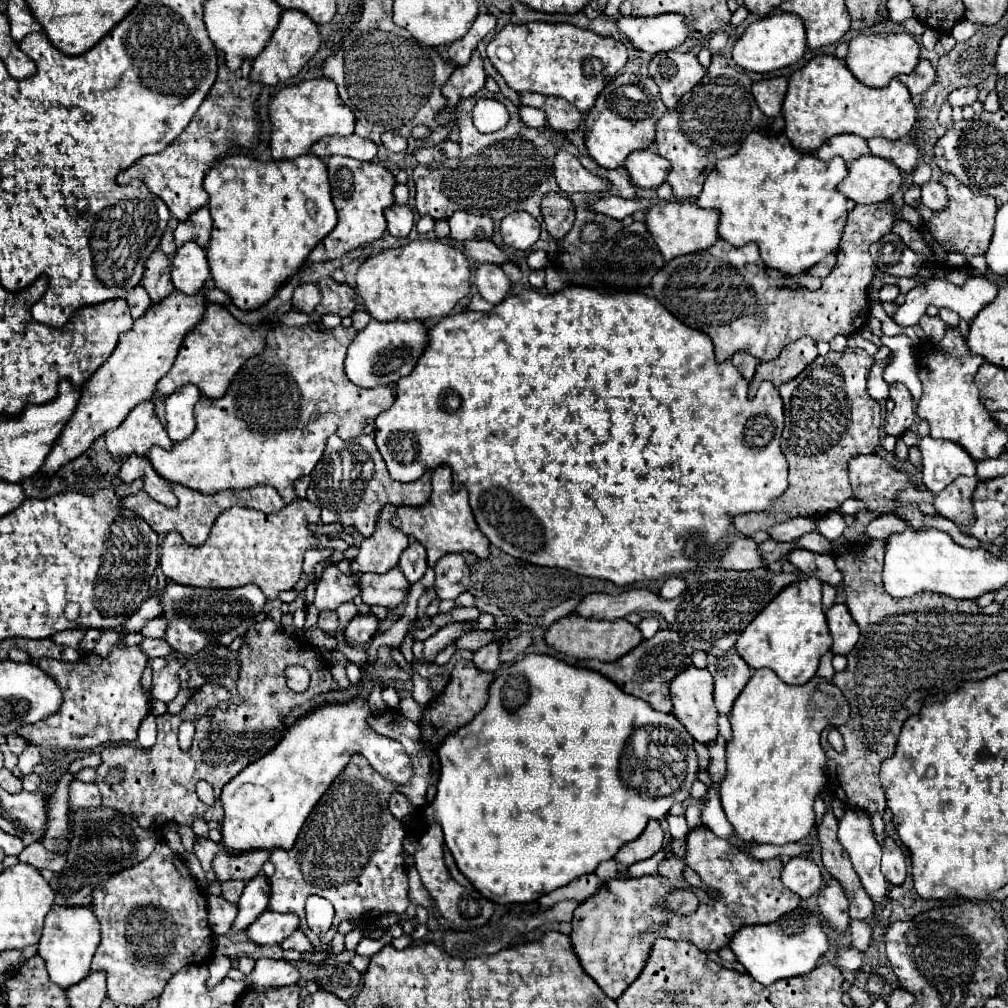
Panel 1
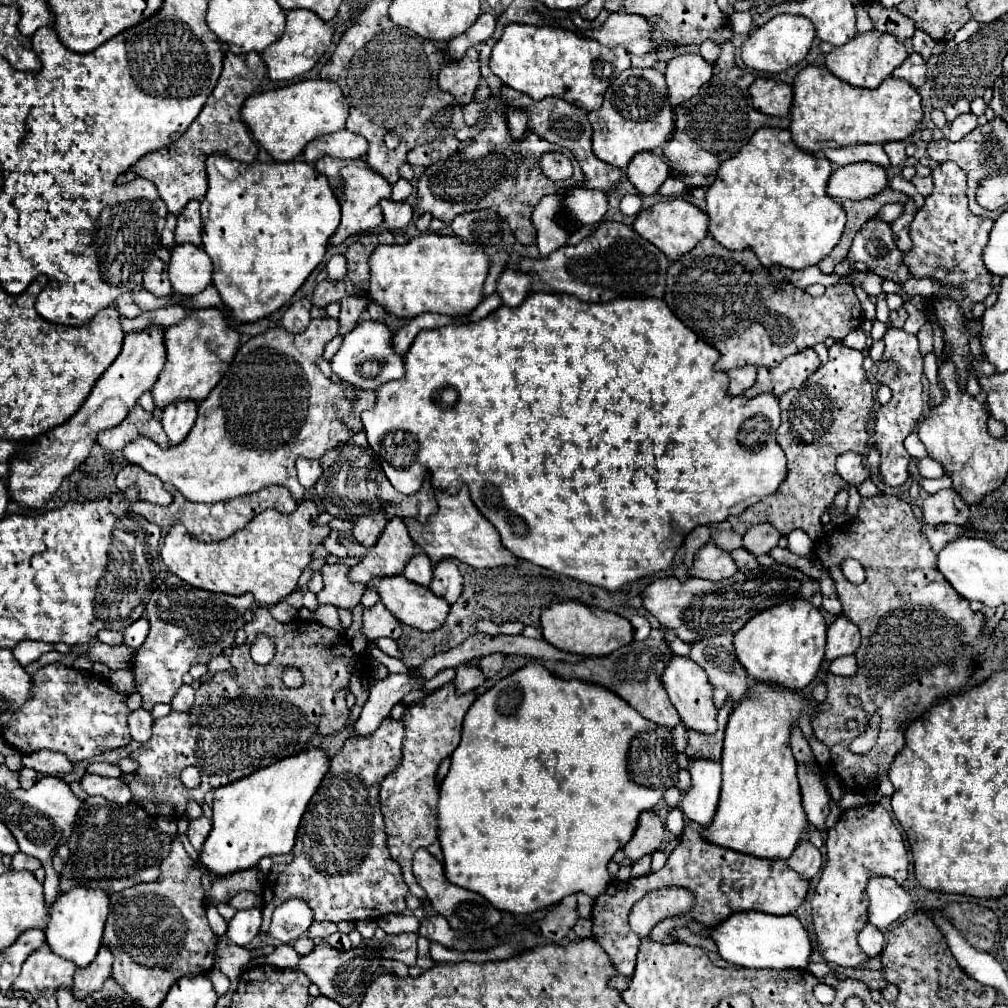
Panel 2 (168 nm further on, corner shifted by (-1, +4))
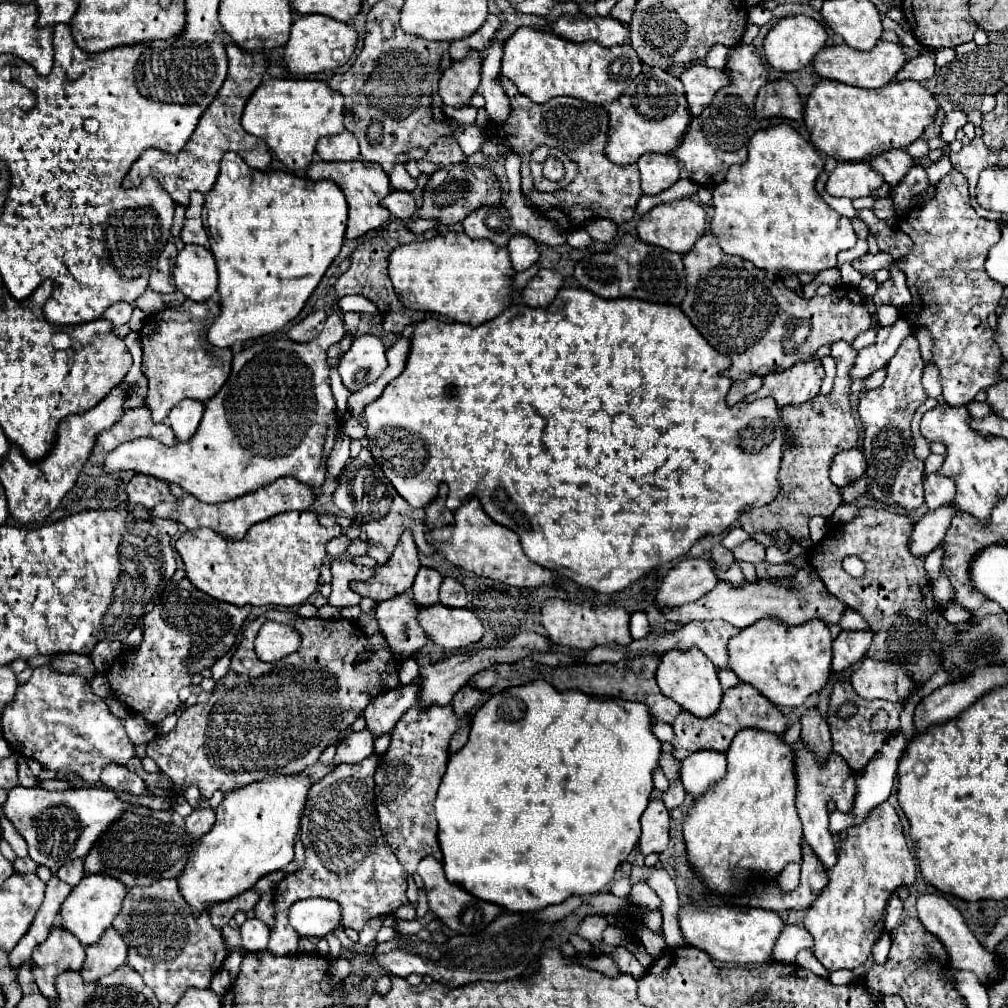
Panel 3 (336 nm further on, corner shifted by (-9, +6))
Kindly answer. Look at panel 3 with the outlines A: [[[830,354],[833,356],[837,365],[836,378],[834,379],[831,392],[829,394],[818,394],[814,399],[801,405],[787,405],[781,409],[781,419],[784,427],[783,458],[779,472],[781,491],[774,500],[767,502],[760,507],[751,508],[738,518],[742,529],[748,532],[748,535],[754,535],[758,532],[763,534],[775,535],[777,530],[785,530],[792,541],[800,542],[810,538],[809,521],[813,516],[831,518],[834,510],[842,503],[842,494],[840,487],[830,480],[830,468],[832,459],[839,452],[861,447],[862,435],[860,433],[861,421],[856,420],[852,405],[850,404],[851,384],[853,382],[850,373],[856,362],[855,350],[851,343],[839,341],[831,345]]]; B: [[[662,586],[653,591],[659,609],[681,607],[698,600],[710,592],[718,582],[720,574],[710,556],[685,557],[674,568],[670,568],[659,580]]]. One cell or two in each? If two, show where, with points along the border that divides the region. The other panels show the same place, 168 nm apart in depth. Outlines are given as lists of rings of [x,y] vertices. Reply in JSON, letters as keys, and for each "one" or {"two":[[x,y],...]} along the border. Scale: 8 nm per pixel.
{"A":"one","B":"one"}

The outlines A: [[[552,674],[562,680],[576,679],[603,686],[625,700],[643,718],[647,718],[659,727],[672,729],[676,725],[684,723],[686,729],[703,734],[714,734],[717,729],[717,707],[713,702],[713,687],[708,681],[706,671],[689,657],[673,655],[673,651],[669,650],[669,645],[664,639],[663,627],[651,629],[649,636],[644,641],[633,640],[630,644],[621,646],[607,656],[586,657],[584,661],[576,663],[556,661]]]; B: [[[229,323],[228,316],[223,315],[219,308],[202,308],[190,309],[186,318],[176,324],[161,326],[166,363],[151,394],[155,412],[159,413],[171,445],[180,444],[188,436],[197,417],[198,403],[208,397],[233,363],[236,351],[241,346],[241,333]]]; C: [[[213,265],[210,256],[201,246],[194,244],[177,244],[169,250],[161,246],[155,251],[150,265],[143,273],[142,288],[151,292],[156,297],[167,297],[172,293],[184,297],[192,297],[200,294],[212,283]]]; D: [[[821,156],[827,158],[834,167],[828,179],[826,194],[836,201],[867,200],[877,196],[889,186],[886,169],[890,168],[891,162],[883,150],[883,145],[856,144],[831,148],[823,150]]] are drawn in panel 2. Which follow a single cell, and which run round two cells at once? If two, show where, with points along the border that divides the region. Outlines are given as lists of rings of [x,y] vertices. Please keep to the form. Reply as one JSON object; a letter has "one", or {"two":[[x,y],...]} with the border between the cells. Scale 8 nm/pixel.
{"A":{"two":[[673,656],[665,663],[659,679],[669,702],[677,712],[681,722]]},"B":{"two":[[197,403],[191,399],[180,399],[170,403],[159,413]]},"C":{"two":[[170,250],[166,271],[173,292]]},"D":{"two":[[834,168],[847,163],[867,161],[881,165],[885,169]]}}

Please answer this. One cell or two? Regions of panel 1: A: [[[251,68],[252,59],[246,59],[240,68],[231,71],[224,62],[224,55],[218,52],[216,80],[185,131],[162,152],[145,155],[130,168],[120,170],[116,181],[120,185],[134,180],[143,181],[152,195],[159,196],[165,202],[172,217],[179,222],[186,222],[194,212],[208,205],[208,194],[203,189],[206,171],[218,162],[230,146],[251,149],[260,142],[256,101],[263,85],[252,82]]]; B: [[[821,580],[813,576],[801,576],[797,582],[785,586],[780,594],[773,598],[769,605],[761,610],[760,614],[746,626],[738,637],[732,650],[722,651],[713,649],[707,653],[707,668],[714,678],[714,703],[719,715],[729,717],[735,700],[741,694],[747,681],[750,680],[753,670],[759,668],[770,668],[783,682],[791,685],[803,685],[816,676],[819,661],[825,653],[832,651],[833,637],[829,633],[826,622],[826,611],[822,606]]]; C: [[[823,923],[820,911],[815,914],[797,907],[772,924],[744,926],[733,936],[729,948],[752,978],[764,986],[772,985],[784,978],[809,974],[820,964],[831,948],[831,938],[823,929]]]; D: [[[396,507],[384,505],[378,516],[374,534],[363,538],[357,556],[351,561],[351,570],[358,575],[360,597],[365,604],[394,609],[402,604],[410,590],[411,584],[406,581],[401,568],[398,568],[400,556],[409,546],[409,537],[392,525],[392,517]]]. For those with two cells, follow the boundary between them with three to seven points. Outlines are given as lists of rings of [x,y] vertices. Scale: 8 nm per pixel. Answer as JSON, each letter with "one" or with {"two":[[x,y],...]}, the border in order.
{"A":"one","B":{"two":[[735,647],[736,652],[753,669]]},"C":"one","D":{"two":[[397,566],[394,565],[382,573],[367,571],[358,575]]}}

